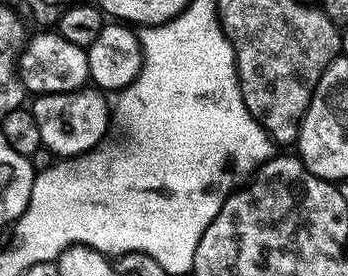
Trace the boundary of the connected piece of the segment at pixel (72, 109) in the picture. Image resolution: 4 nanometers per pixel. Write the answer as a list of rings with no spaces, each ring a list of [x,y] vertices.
[[[95,89],[38,96],[29,110],[37,121],[37,129],[41,129],[43,146],[57,157],[78,157],[94,152],[107,131],[109,103],[102,98],[106,99]]]

